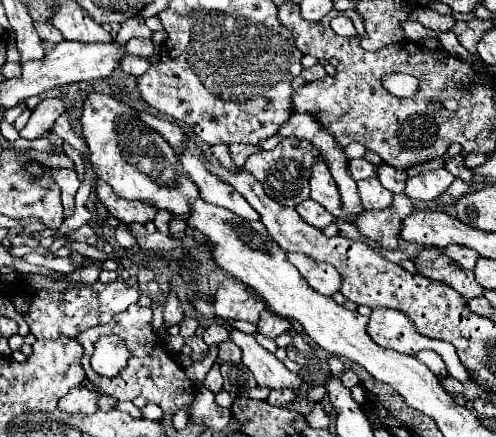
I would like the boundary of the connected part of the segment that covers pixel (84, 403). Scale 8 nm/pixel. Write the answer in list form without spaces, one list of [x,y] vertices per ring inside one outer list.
[[[76,387],[72,389],[66,397],[60,399],[58,409],[64,413],[82,413],[82,415],[92,415],[98,407],[96,407],[96,393],[84,389],[84,387]]]

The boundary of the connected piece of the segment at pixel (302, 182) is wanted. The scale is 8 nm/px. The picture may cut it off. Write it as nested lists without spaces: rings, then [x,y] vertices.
[[[284,137],[274,149],[258,151],[258,153],[250,155],[248,161],[244,163],[244,169],[262,183],[268,197],[278,201],[280,205],[296,207],[300,201],[310,197],[308,179],[312,173],[312,165],[316,165],[320,161],[324,161],[324,157],[318,153],[318,149],[314,145],[310,145],[310,141],[300,139],[300,137]]]

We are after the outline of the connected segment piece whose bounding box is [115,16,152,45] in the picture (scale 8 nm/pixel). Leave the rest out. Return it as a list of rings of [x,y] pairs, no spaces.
[[[134,16],[121,24],[121,28],[118,31],[118,35],[115,40],[118,44],[124,45],[131,38],[150,38],[151,35],[152,31],[145,24],[145,20],[141,17]]]

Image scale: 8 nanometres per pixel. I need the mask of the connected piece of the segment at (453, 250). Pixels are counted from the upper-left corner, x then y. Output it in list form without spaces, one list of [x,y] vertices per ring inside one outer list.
[[[448,245],[448,247],[442,249],[442,253],[444,253],[450,261],[454,261],[456,265],[460,265],[460,267],[464,267],[464,269],[474,269],[476,259],[480,257],[480,255],[476,255],[472,249],[462,247],[462,245]]]

